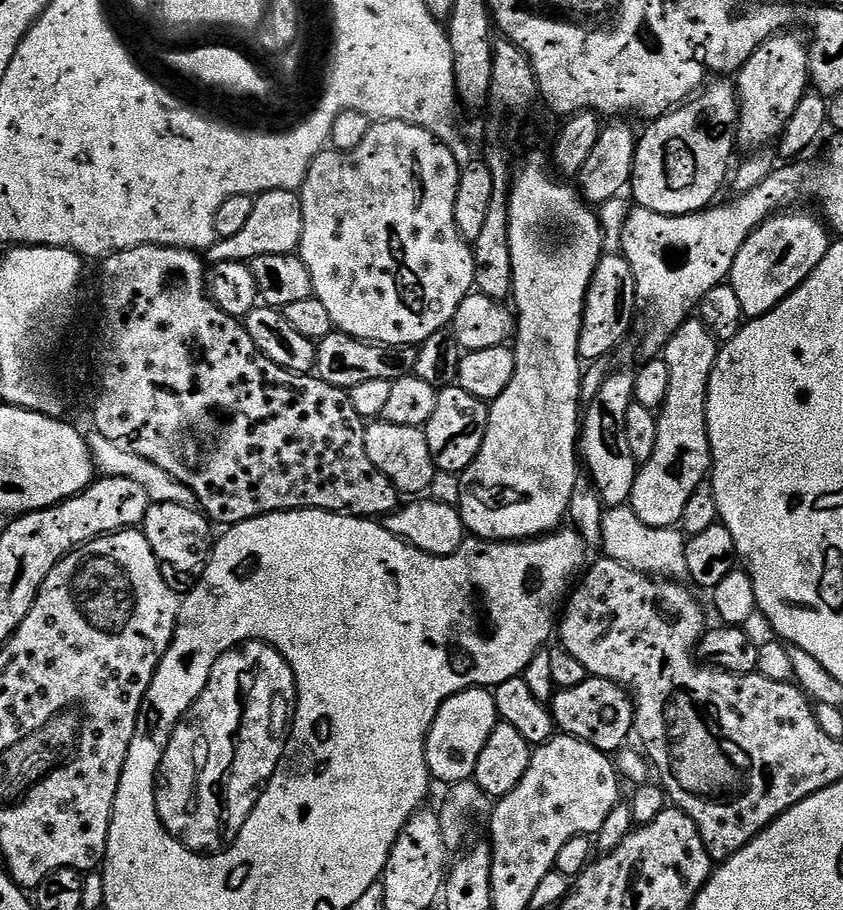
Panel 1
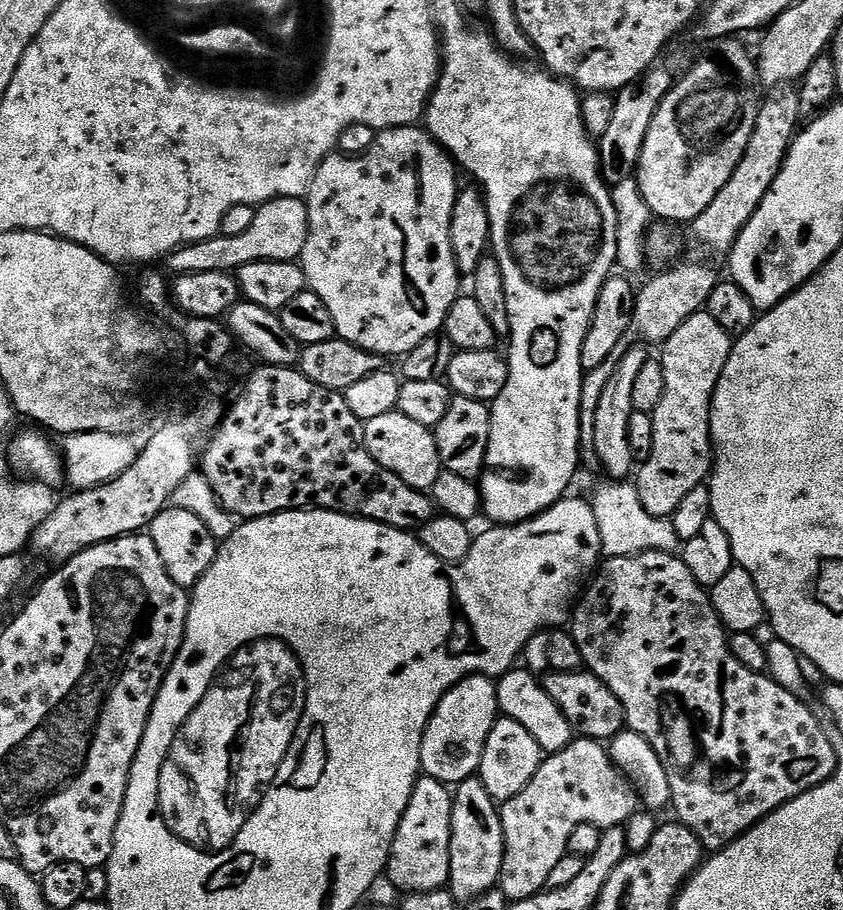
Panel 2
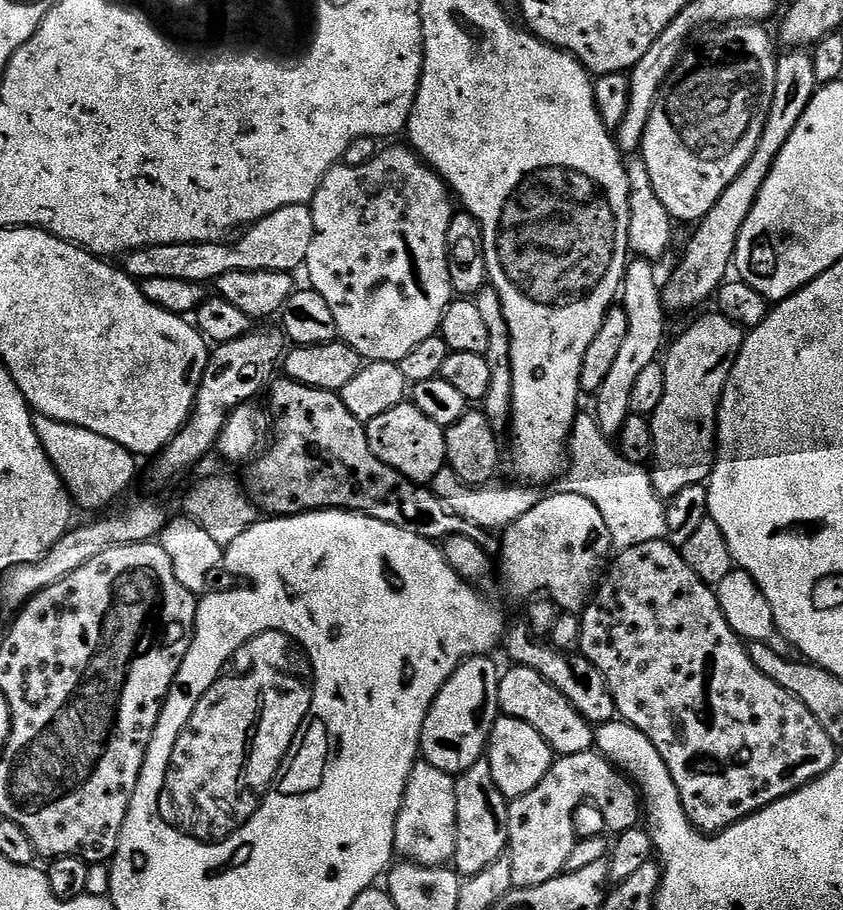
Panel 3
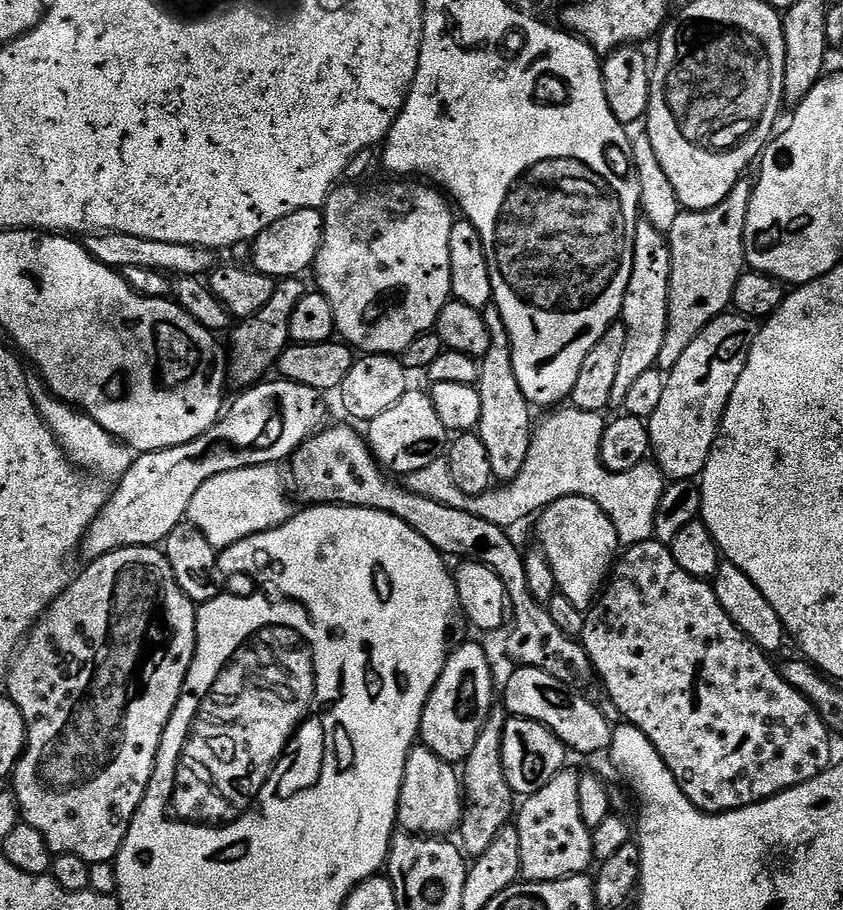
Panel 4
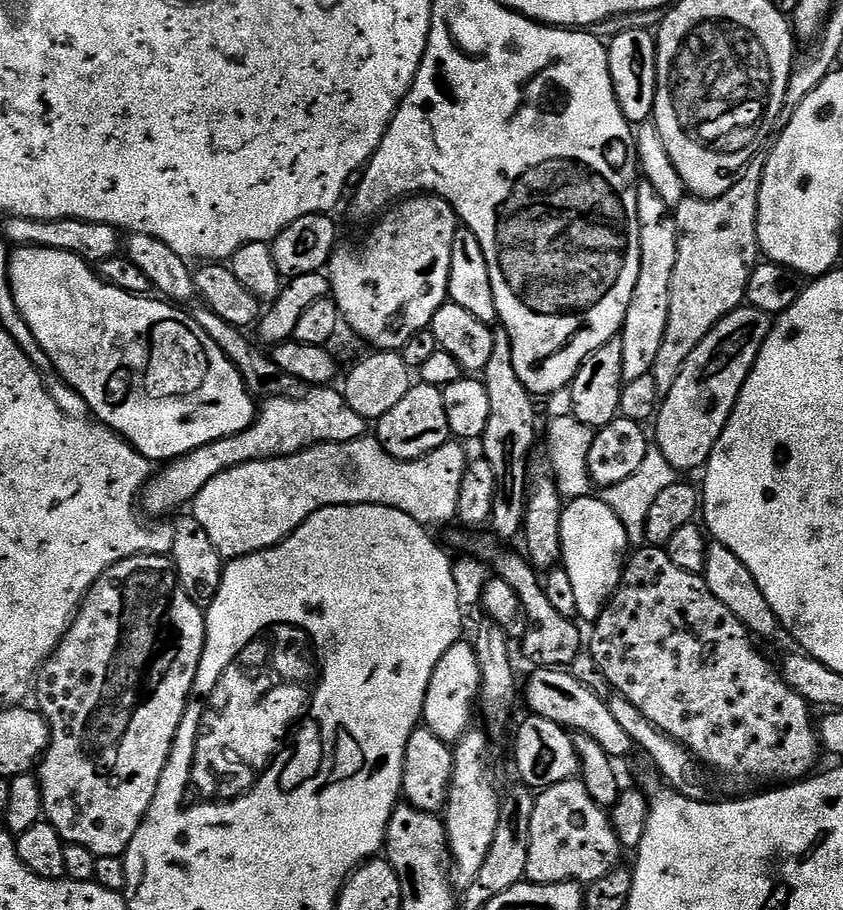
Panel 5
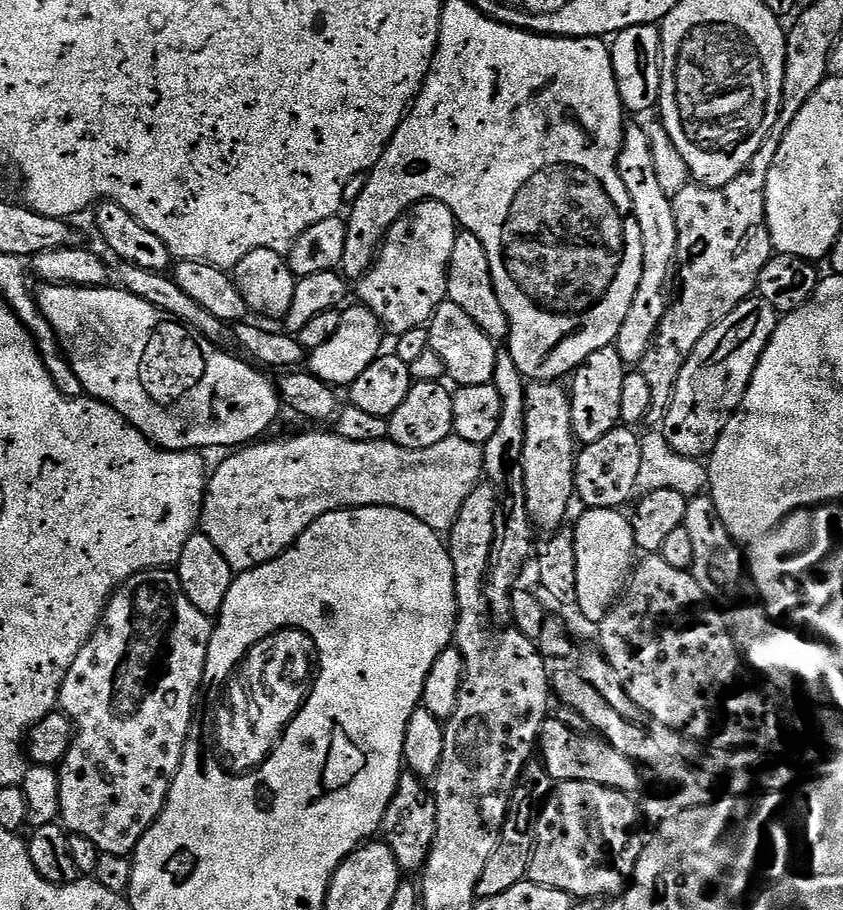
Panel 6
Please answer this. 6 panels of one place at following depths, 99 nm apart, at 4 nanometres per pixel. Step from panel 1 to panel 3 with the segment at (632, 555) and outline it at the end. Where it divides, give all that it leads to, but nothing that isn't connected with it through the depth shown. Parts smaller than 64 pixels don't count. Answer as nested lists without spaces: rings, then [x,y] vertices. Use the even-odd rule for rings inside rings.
[[[577,415],[572,435],[568,437],[566,456],[568,461],[562,476],[563,491],[590,498],[590,502],[598,506],[598,514],[602,514],[606,530],[610,530],[610,538],[617,549],[663,540],[669,535],[664,517],[666,504],[654,490],[649,469],[625,460],[613,441],[604,435],[595,415]]]

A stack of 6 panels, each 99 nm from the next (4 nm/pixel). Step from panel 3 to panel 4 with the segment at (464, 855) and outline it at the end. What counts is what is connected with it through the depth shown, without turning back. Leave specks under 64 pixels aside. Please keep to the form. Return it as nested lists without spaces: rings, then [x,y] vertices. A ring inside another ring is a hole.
[[[493,707],[488,720],[482,726],[482,734],[478,734],[478,739],[474,742],[474,750],[470,750],[462,765],[464,816],[460,819],[458,843],[468,858],[486,854],[486,849],[494,843],[494,838],[498,838],[498,832],[505,828],[514,816],[514,793],[506,782],[506,770],[502,770],[502,734],[505,719],[503,707]]]

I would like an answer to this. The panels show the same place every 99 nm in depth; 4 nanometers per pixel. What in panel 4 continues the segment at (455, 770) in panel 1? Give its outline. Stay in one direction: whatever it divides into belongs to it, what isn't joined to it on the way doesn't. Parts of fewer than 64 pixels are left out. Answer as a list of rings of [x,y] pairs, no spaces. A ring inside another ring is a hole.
[[[457,643],[422,710],[419,739],[448,764],[463,765],[492,713],[492,664],[480,644]]]

